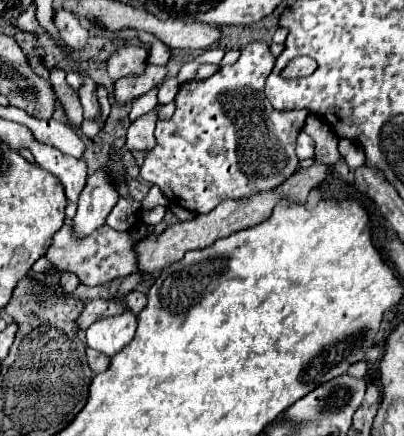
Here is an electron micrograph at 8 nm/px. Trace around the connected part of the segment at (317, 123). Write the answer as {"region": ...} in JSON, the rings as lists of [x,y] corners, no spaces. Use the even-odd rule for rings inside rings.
{"region":[[[308,115],[306,119],[306,125],[304,125],[304,131],[314,139],[316,143],[316,153],[314,153],[314,159],[332,167],[334,163],[340,161],[340,153],[338,153],[338,137],[336,133],[332,131],[332,127],[322,121],[322,119],[316,119],[314,115]]]}

